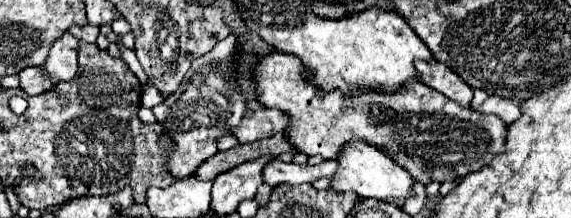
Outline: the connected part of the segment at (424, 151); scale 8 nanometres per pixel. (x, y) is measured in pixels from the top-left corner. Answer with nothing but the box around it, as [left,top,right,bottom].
[255,52,507,184]

